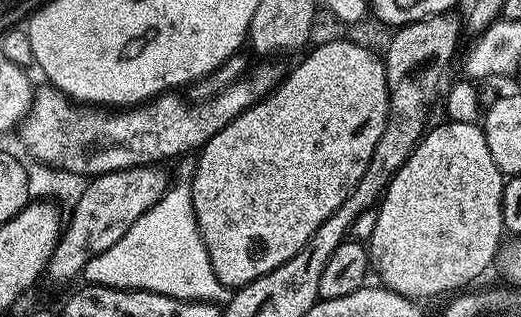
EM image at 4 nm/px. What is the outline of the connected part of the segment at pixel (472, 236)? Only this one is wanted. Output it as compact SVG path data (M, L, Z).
M451 121L429 127L424 133L417 148L412 151L410 158L396 172L396 176L388 183L388 189L378 204L378 222L374 226L374 234L370 241L370 264L380 275L379 283L383 287L389 288L399 296L409 298L421 298L420 296L440 296L443 292L455 293L457 290L464 290L471 280L476 280L487 268L493 267L496 254L500 250L502 241L505 239L504 219L502 218L502 190L504 189L505 175L500 171L500 167L490 158L490 146L486 146L483 127L479 123Z

